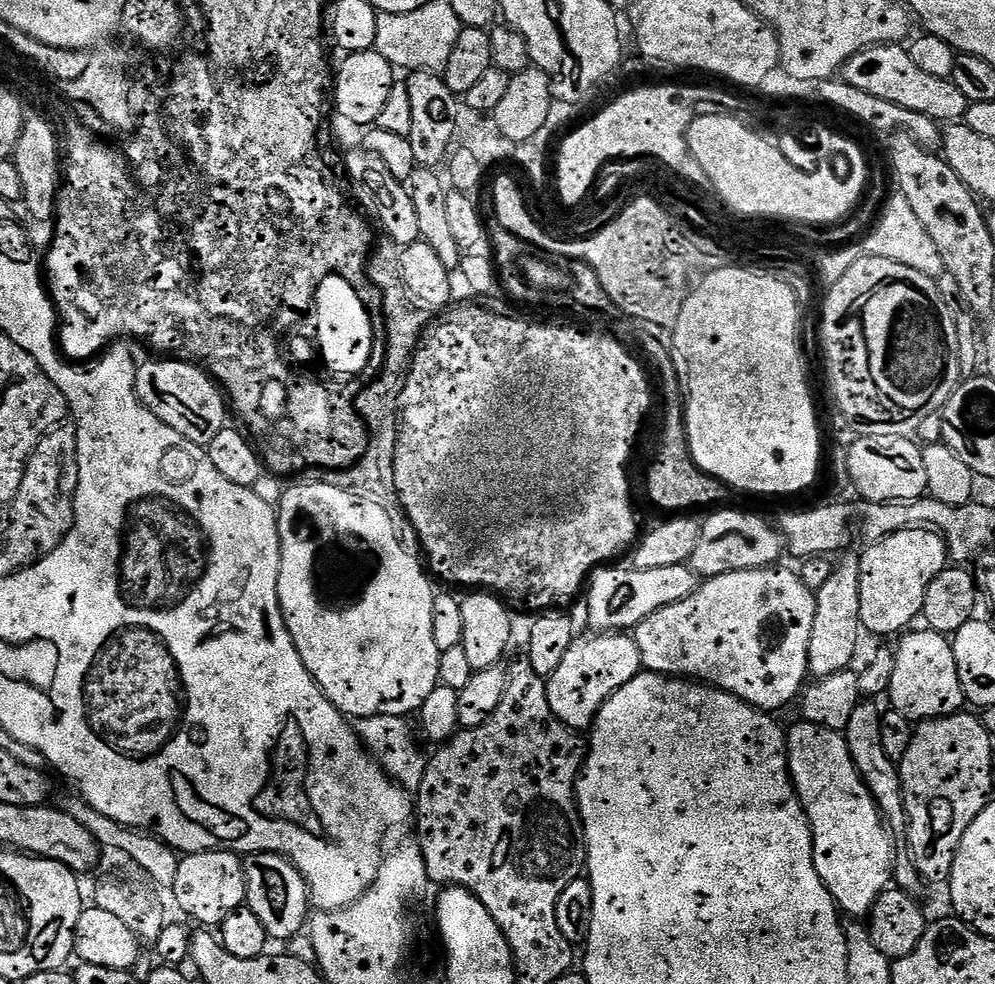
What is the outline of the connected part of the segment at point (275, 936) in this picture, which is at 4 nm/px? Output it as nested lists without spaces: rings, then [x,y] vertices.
[[[258,852],[244,860],[244,873],[248,887],[246,907],[258,914],[258,922],[266,926],[269,937],[273,941],[287,942],[301,935],[310,916],[310,897],[308,884],[292,861],[276,852]]]

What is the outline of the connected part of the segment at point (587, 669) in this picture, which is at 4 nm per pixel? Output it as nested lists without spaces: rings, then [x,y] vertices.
[[[622,632],[587,635],[577,635],[569,652],[564,655],[562,666],[546,677],[550,710],[554,710],[556,717],[573,730],[591,729],[606,701],[642,671],[642,654],[638,654],[635,635]]]

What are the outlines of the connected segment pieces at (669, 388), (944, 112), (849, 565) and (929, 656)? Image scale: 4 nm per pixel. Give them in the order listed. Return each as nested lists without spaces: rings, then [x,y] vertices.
[[[661,339],[656,344],[642,344],[642,352],[648,355],[650,363],[660,375],[660,392],[664,395],[664,429],[660,432],[660,449],[656,461],[648,468],[648,496],[656,508],[665,508],[668,514],[684,514],[687,508],[704,508],[716,504],[726,493],[725,485],[696,465],[688,445],[688,425],[684,422],[684,401],[680,386],[680,376],[672,361],[671,351],[661,347]]]
[[[875,44],[873,48],[863,48],[844,63],[842,78],[850,86],[858,86],[858,90],[874,94],[874,98],[886,98],[886,102],[894,102],[911,112],[926,114],[937,122],[960,122],[968,113],[970,101],[966,94],[962,94],[952,80],[934,78],[919,66],[914,66],[907,47],[900,44]]]
[[[855,559],[844,560],[828,576],[821,588],[815,589],[816,613],[814,626],[810,626],[808,647],[808,676],[821,680],[839,672],[849,671],[856,656],[856,643],[862,637],[860,627],[860,599],[858,598],[858,574],[860,565]]]
[[[908,630],[899,637],[900,645],[894,648],[894,670],[890,678],[890,686],[886,693],[892,699],[891,707],[897,712],[906,714],[913,722],[937,720],[940,716],[952,716],[965,707],[962,682],[958,678],[958,662],[954,662],[952,641],[945,633],[923,630]]]

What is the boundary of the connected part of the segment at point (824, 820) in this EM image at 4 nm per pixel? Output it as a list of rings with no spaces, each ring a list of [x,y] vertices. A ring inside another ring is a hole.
[[[799,723],[792,729],[789,727],[786,732],[788,772],[792,775],[792,784],[800,796],[800,804],[805,814],[808,815],[808,825],[812,828],[814,866],[818,870],[818,878],[822,878],[826,890],[830,890],[830,894],[836,899],[837,908],[845,917],[867,917],[874,902],[878,902],[880,895],[894,880],[894,865],[898,855],[896,856],[896,848],[892,845],[893,833],[882,823],[880,805],[860,777],[860,771],[852,761],[843,735],[817,724]]]

